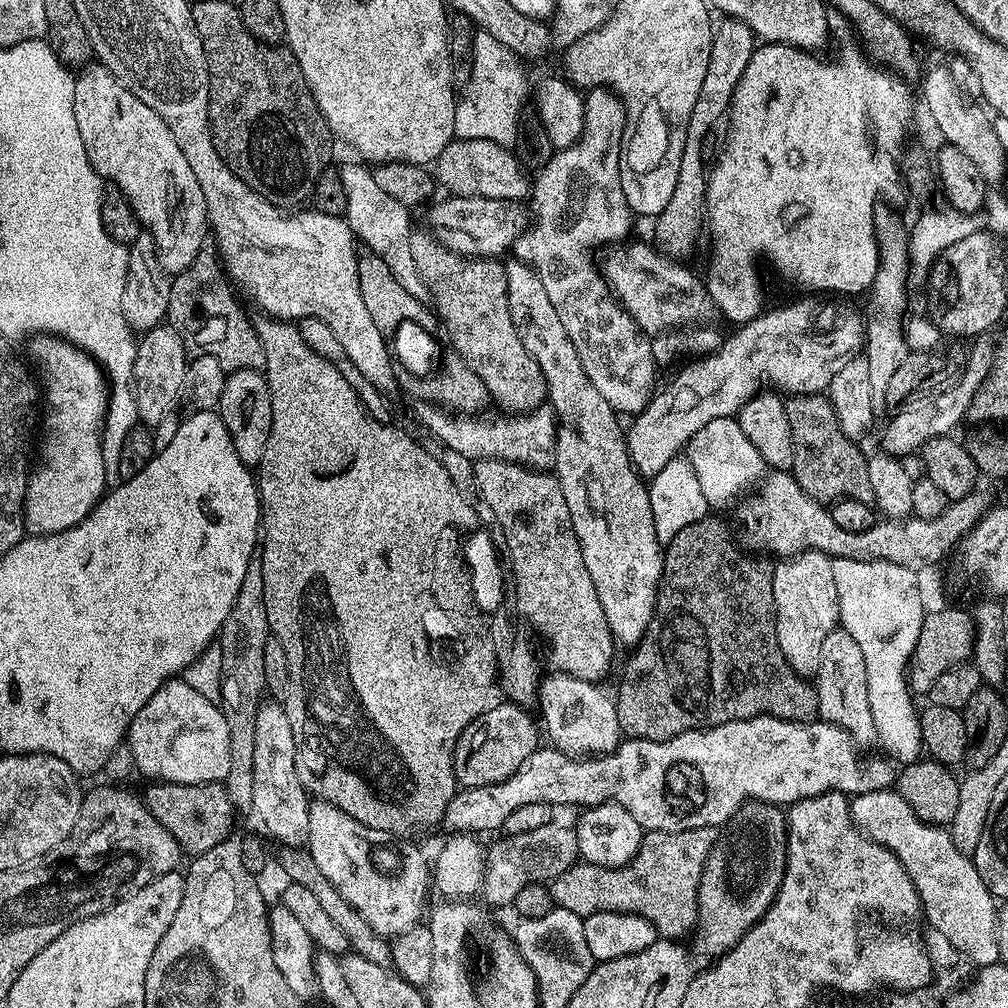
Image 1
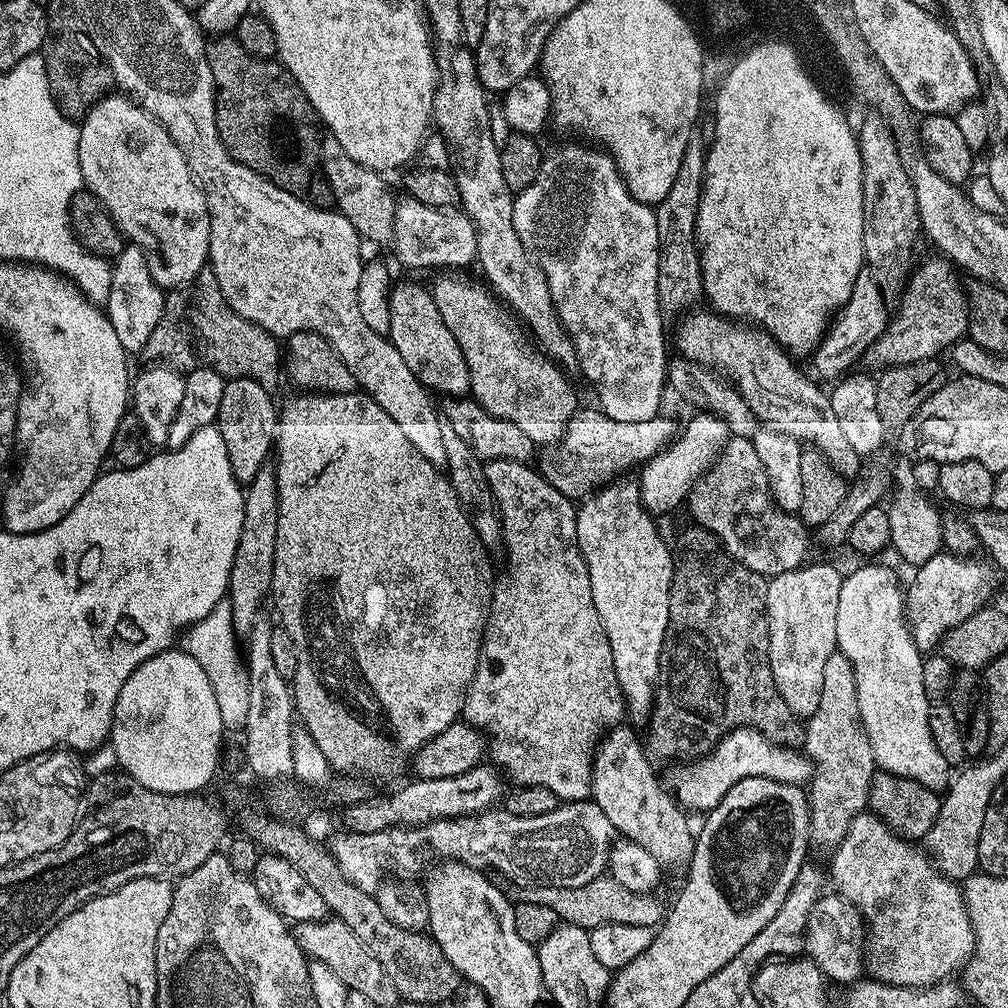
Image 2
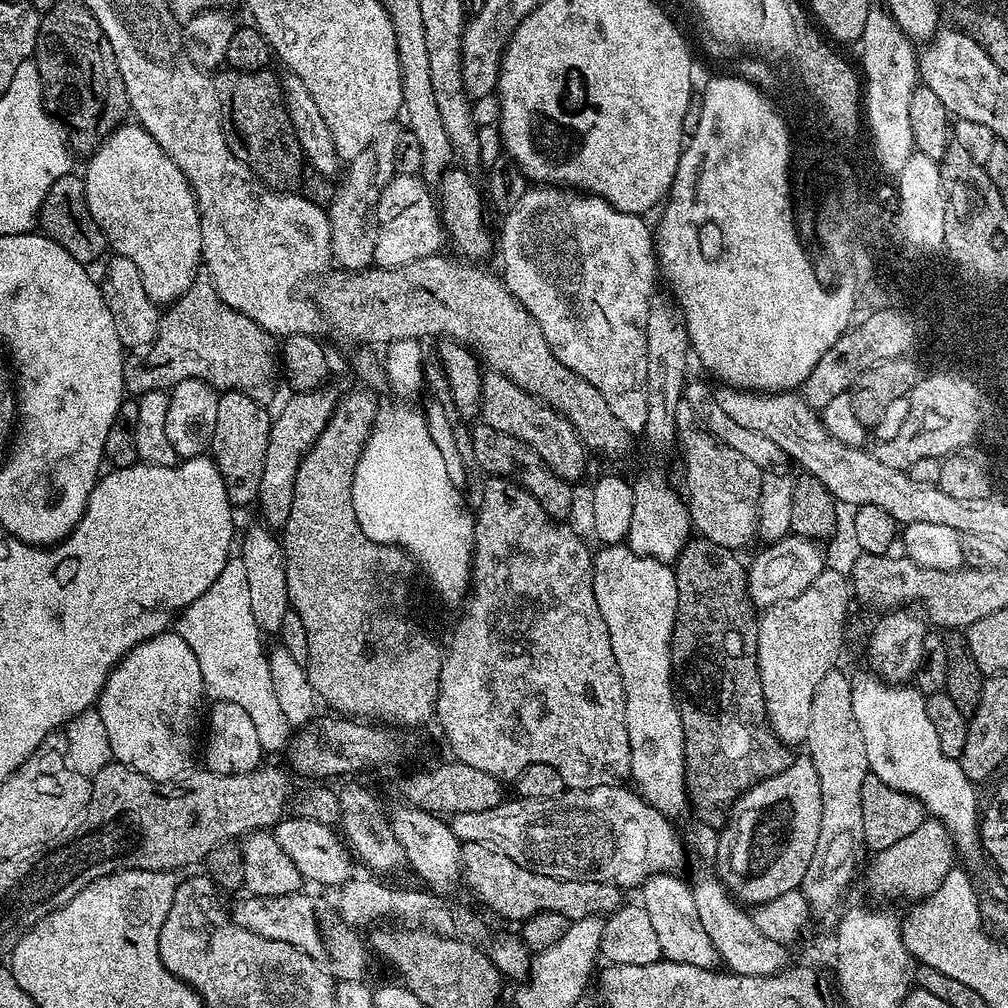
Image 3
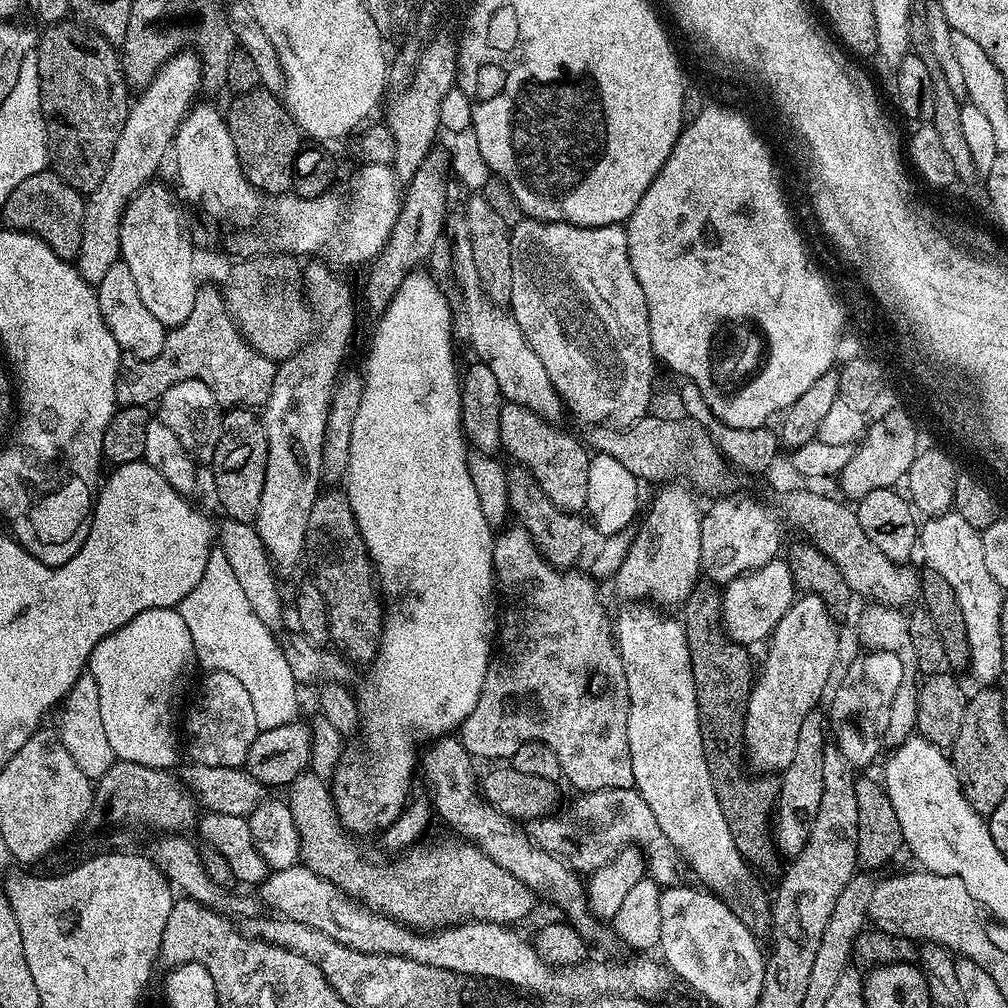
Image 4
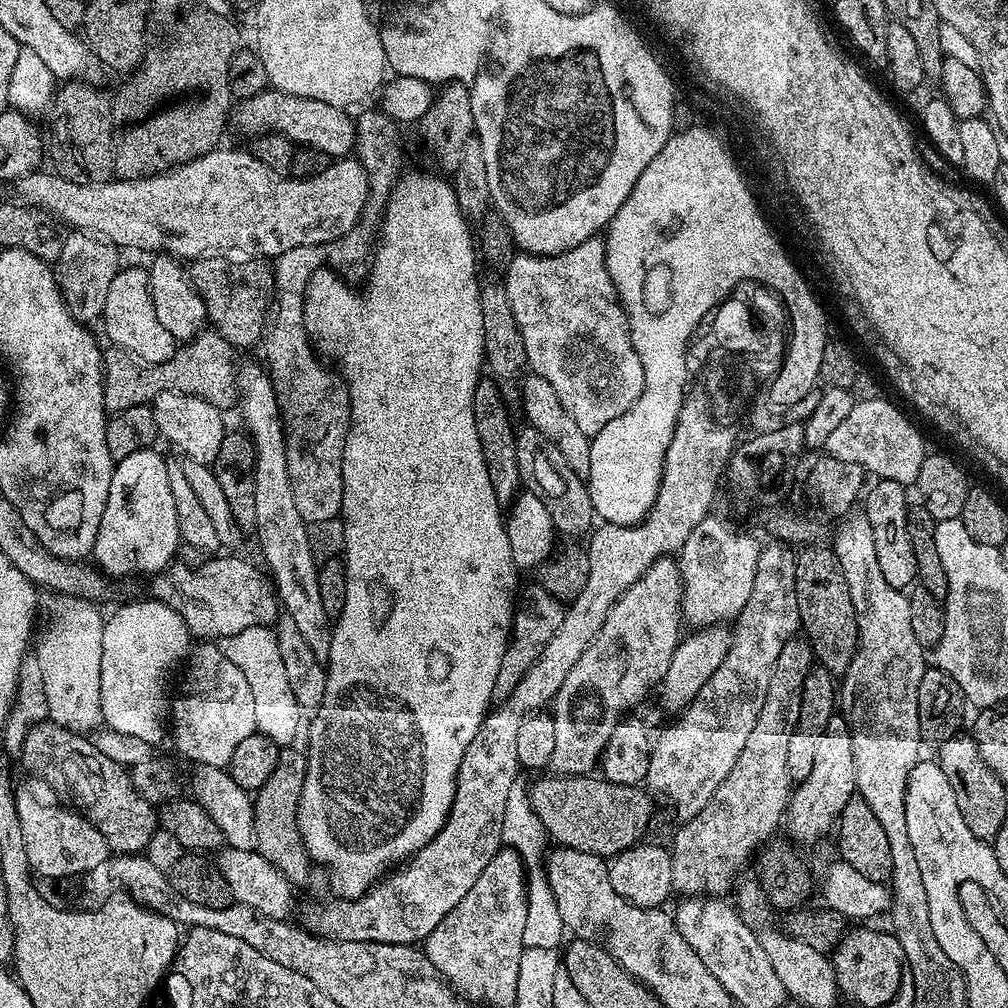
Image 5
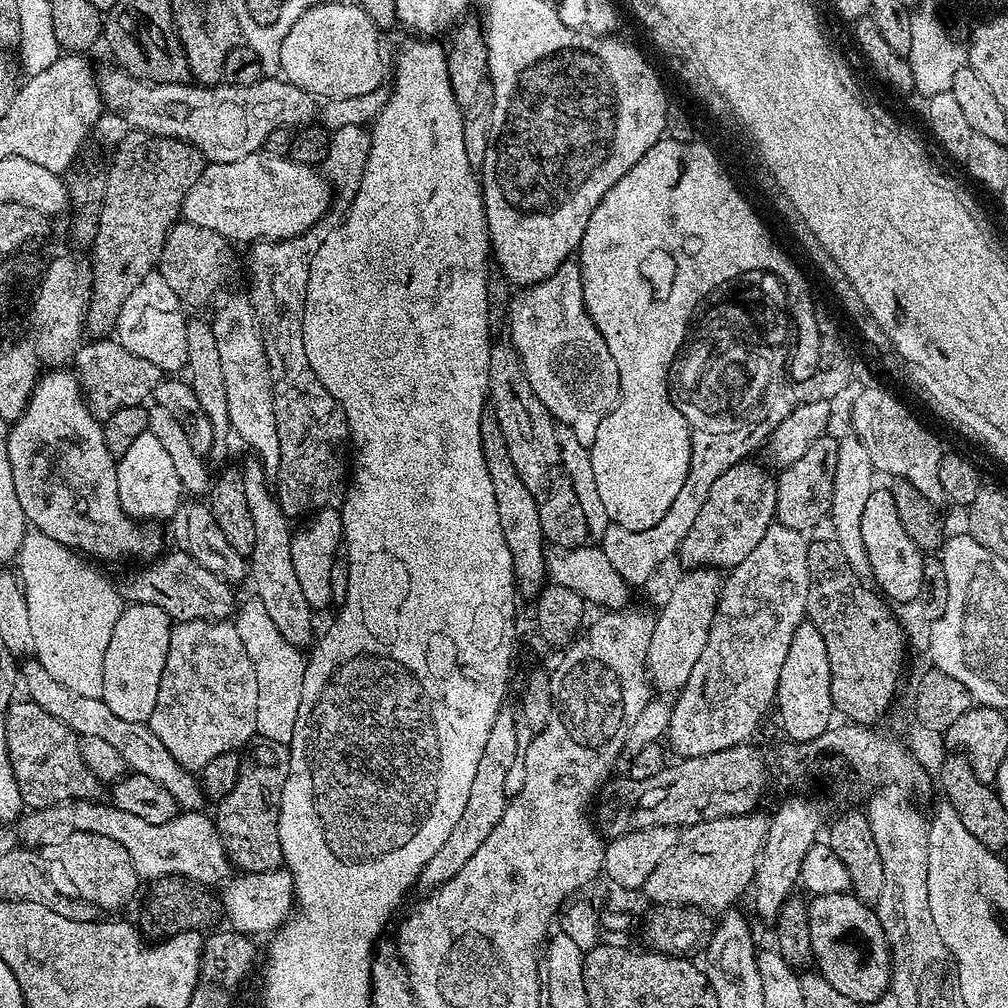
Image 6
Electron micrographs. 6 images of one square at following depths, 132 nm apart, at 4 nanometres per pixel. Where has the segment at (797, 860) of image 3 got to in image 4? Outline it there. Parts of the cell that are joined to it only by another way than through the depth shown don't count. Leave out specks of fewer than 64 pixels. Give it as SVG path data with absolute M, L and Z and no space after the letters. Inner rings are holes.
M812 711L802 721L802 727L798 730L798 743L794 749L794 759L790 766L786 766L780 776L780 799L776 801L774 809L774 843L781 853L788 858L794 858L806 846L806 838L810 838L810 830L814 826L814 818L818 818L818 805L822 802L822 762L824 761L824 732L826 736L826 720L819 711Z

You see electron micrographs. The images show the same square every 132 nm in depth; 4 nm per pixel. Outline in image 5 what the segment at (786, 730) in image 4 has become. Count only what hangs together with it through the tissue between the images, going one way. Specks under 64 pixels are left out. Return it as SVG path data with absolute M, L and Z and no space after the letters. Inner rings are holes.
M793 638L786 642L774 664L766 700L754 723L754 730L733 770L714 791L705 809L679 825L680 829L670 843L670 851L672 887L677 893L681 892L681 897L723 897L724 891L737 883L736 875L743 870L744 863L748 859L749 863L757 849L777 835L776 827L779 824L781 827L785 819L790 795L786 753L790 750L790 738L798 727L802 682L806 682L806 674L813 666L812 645L807 639Z

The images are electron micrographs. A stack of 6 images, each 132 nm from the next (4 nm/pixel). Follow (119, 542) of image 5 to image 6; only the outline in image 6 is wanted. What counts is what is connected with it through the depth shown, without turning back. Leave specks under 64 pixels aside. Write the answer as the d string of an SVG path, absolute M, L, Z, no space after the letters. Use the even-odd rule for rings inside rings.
M146 431L138 437L130 450L122 454L116 461L118 474L118 498L122 510L137 522L160 522L168 520L172 515L179 513L182 508L180 496L182 489L178 482L178 474L174 471L167 451L154 438L154 434Z

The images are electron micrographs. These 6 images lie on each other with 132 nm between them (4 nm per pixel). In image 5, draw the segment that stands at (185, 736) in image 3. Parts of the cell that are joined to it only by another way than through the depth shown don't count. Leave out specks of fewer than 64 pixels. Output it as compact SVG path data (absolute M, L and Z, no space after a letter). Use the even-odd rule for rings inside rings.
M155 598L132 600L124 604L113 616L104 622L102 634L102 670L100 671L100 689L102 690L102 714L104 724L118 734L130 735L142 739L151 746L158 745L166 736L170 724L170 692L168 683L172 680L172 671L181 667L182 661L190 651L190 633L182 614L166 606Z

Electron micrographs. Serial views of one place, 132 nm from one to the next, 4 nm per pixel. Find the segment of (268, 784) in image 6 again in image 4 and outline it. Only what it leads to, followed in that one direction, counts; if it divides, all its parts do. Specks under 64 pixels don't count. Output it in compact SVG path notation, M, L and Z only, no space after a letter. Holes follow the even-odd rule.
M309 770L303 772L298 778L294 778L294 782L287 789L288 796L286 795L286 803L290 810L290 814L294 818L294 826L300 832L300 857L305 868L309 868L318 874L322 878L326 878L331 884L336 885L337 888L341 888L349 896L355 898L357 901L363 902L368 905L374 912L380 912L384 916L389 916L390 919L398 921L400 924L406 924L410 928L417 930L435 930L437 928L450 928L454 924L462 924L470 920L485 920L491 924L502 924L505 926L515 925L515 920L520 920L523 916L528 916L532 912L532 899L534 899L534 893L531 888L527 888L522 881L518 878L514 878L514 874L510 874L510 870L502 870L502 866L498 866L498 862L494 862L488 855L476 847L475 843L469 842L463 838L454 838L456 840L444 840L441 844L424 844L419 846L409 847L401 854L397 860L375 860L372 856L367 856L358 845L355 844L353 837L350 835L347 828L340 823L338 814L336 813L336 804L332 799L332 790L329 781L318 778L315 774Z

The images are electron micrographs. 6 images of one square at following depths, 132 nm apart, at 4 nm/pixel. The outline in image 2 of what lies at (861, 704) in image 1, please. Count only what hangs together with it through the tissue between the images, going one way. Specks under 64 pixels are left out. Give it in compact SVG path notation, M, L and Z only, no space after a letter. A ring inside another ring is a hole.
M839 650L826 658L822 699L818 702L818 710L807 717L802 748L814 765L814 777L810 782L810 836L815 843L817 840L822 847L832 850L846 838L853 818L868 808L872 778L878 771L874 750L858 710L858 686L852 663Z

